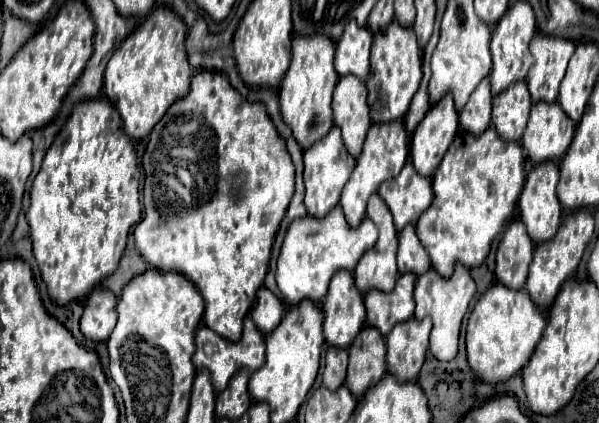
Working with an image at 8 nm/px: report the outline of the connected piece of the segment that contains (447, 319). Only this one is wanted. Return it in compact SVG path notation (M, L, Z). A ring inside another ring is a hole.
M454 265L454 271L450 277L438 275L434 269L428 269L422 273L416 281L414 289L414 301L416 301L416 313L414 317L422 319L426 315L432 317L432 333L430 333L430 353L436 359L448 361L458 353L458 333L460 333L460 323L462 317L468 311L468 303L476 291L476 285L472 277L468 275L464 265Z

